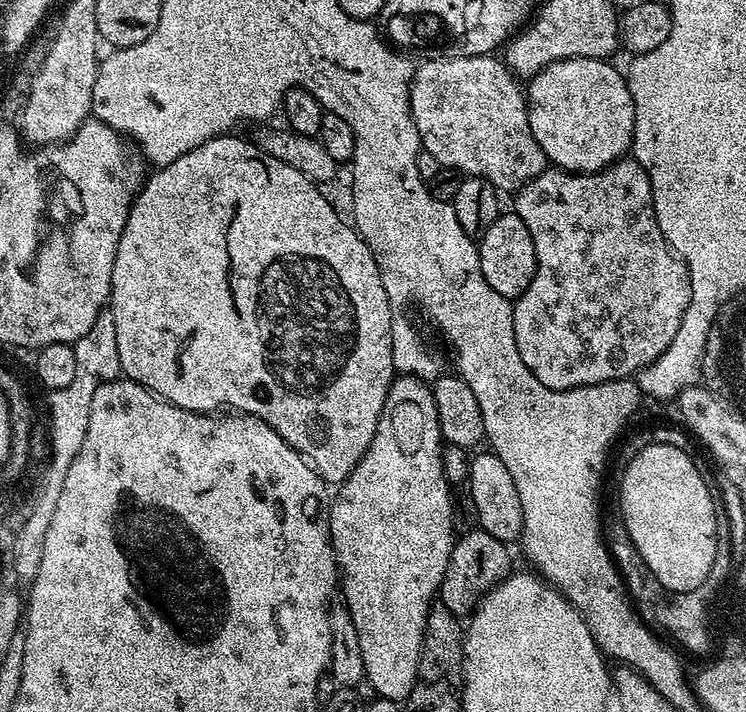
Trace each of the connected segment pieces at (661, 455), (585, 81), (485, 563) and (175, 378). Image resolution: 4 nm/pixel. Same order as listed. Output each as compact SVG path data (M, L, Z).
M648 442L633 459L631 470L618 480L624 531L628 533L648 573L670 592L692 591L712 576L715 518L704 516L704 494L696 492L696 484L690 484L692 478L696 476L688 476L688 468L680 468L680 460L672 460L672 452L662 452L659 445Z
M570 58L569 60L559 60L550 66L546 66L537 76L531 77L526 84L526 99L528 101L528 117L530 118L530 130L534 138L538 138L538 146L546 154L549 165L566 172L600 172L603 168L609 168L621 159L632 147L632 135L634 134L634 98L630 94L627 75L620 72L614 65L608 64L607 59L595 60L594 58Z
M483 530L465 532L452 545L450 562L440 583L439 603L458 617L467 617L491 588L513 571L512 556L505 541L486 534Z
M236 134L214 136L202 146L182 154L182 158L157 167L153 171L156 173L153 176L151 173L145 179L143 188L136 193L136 202L132 205L130 214L126 218L126 226L122 230L122 238L118 242L118 254L114 258L112 294L110 297L110 310L114 314L114 330L118 333L118 362L120 363L120 371L127 379L133 380L135 384L141 384L144 388L149 388L154 395L162 400L170 401L179 408L185 408L191 412L207 412L209 414L215 413L220 409L235 410L237 413L256 416L259 420L265 420L322 477L325 484L339 486L344 483L346 477L354 470L354 466L358 466L362 454L366 454L366 450L374 438L374 430L378 430L378 418L382 414L382 406L386 402L386 394L390 390L394 377L397 375L394 358L392 357L392 317L394 309L386 298L386 286L382 286L380 267L376 265L376 253L368 247L368 244L360 237L360 233L356 231L355 227L349 221L347 224L336 213L335 206L320 193L323 192L321 185L315 184L310 178L306 178L306 174L302 174L302 170L294 170L294 166L286 166L286 162L278 162L278 158L274 158L269 152L263 152L251 139L243 140L240 136L232 135Z

